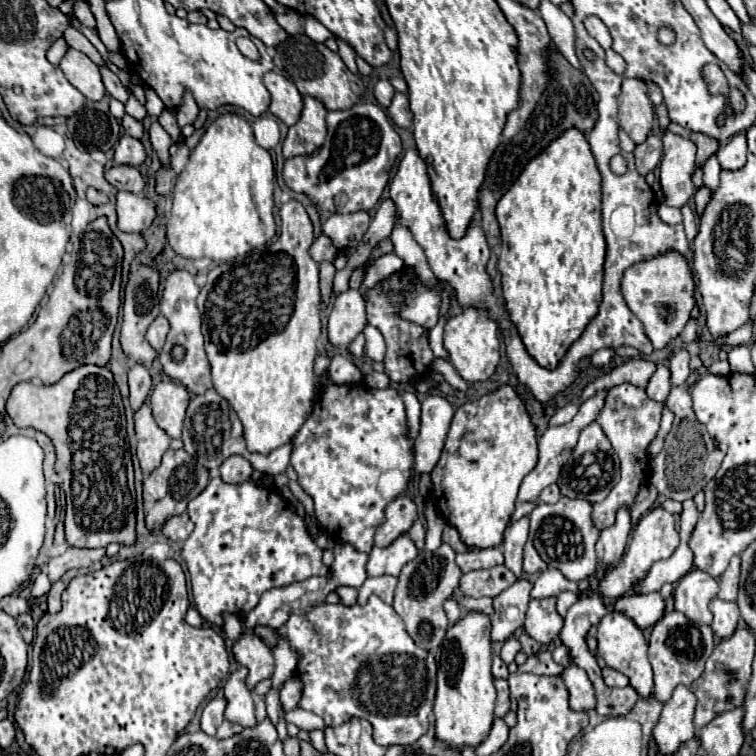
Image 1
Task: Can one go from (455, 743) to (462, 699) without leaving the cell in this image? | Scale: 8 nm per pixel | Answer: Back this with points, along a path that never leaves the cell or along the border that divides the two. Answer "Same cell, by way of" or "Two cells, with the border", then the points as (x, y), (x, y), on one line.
Same cell, by way of (462, 721)

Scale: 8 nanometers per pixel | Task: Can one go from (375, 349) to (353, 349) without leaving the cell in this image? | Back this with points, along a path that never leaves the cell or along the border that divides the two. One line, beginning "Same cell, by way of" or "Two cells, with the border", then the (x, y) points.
Two cells, with the border (363, 333), (365, 335), (366, 340), (365, 358)

